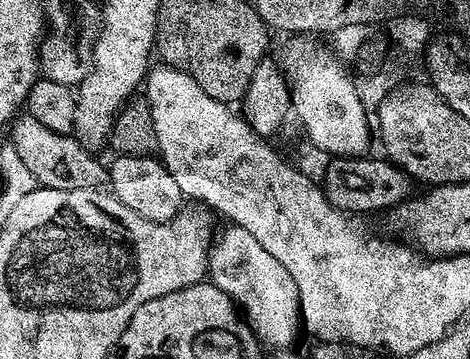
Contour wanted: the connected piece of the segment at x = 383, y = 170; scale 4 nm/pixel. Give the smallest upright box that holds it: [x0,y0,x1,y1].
[321,157,412,213]

